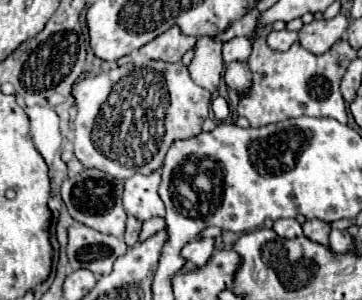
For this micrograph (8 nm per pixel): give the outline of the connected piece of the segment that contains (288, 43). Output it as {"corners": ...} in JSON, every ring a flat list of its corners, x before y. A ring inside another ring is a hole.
{"corners":[[284,29,284,31,270,31,266,41,276,51,288,51,298,41,298,33,296,31,288,31,288,29]]}

